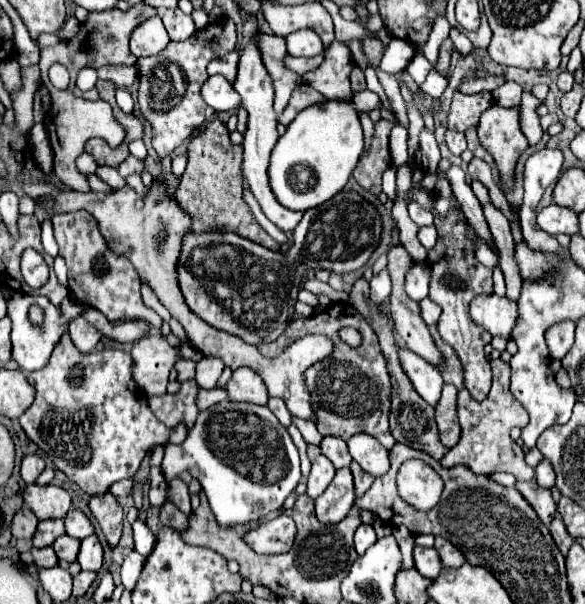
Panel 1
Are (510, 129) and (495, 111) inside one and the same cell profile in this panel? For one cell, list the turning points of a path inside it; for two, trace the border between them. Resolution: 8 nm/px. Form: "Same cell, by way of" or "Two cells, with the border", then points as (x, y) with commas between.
Same cell, by way of (505, 118)

